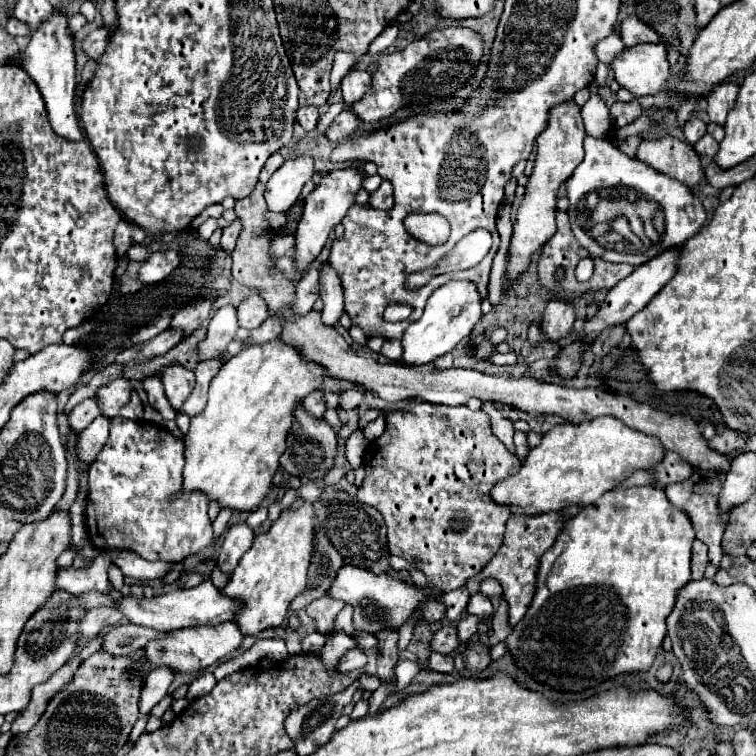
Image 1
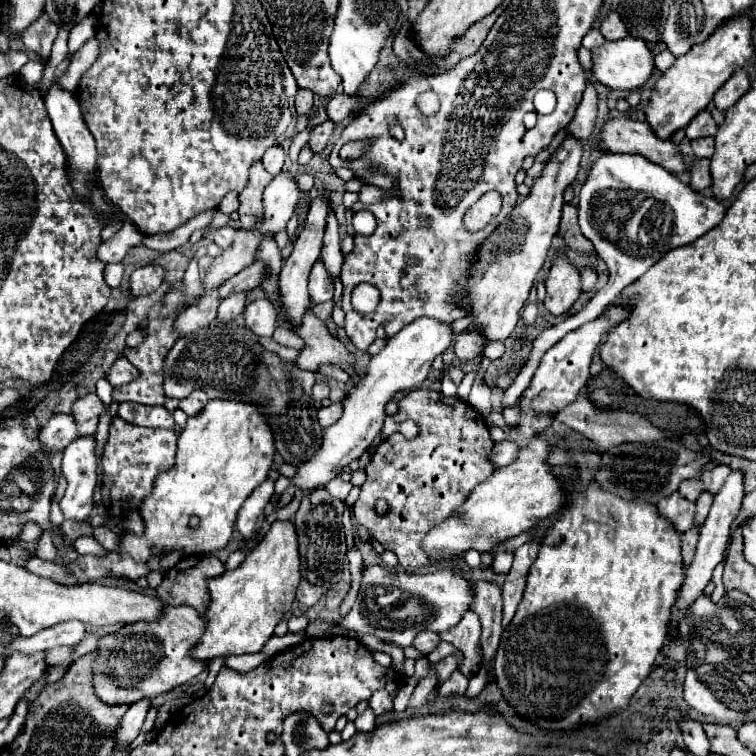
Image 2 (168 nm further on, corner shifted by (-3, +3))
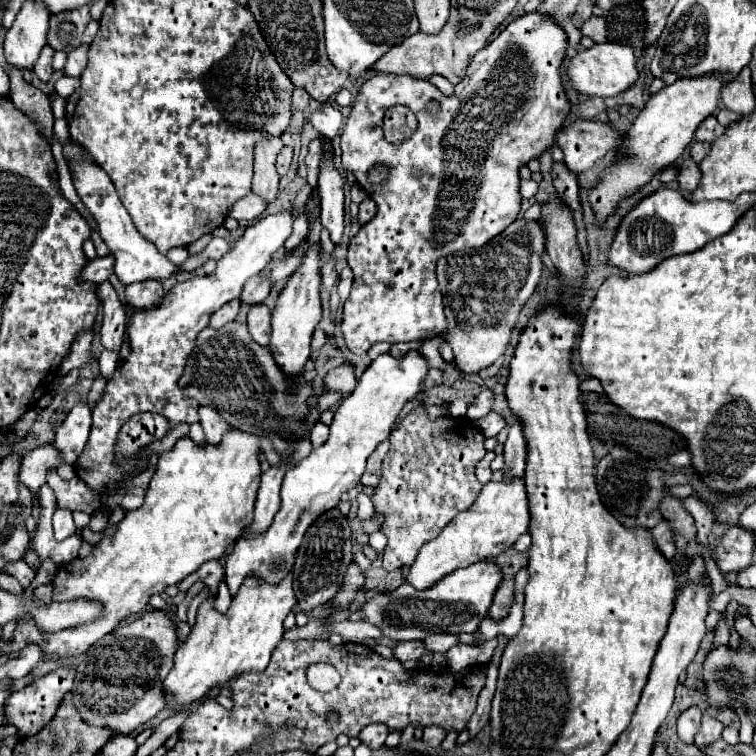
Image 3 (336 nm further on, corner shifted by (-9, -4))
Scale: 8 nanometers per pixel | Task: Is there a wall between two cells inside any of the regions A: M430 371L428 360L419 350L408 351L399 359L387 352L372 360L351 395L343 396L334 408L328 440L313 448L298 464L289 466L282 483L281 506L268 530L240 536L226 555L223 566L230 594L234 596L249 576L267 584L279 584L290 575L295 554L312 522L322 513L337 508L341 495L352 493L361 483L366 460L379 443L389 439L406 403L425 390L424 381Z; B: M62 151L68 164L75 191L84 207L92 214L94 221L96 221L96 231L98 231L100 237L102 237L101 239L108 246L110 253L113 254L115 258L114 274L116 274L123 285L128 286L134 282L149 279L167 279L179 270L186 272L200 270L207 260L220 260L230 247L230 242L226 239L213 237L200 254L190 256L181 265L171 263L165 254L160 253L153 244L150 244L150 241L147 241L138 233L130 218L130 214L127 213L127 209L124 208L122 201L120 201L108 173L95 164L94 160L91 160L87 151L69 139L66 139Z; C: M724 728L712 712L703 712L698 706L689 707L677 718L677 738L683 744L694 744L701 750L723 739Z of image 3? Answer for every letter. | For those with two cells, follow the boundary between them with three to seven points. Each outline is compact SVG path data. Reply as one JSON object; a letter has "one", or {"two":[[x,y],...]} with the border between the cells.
{"A":"one","B":"one","C":{"two":[[703,712],[700,718],[700,727],[694,737],[694,743]]}}

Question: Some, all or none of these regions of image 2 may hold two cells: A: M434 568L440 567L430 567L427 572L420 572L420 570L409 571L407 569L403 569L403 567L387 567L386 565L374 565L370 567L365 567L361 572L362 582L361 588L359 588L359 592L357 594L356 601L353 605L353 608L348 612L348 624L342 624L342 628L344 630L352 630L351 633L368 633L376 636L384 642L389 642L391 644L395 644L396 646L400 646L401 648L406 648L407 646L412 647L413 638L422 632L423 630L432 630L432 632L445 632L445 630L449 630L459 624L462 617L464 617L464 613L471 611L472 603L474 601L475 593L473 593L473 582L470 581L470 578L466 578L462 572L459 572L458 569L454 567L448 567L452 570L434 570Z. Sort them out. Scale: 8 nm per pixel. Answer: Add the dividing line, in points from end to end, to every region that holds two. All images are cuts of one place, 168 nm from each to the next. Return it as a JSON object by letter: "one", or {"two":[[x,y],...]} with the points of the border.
{"A":"one"}

